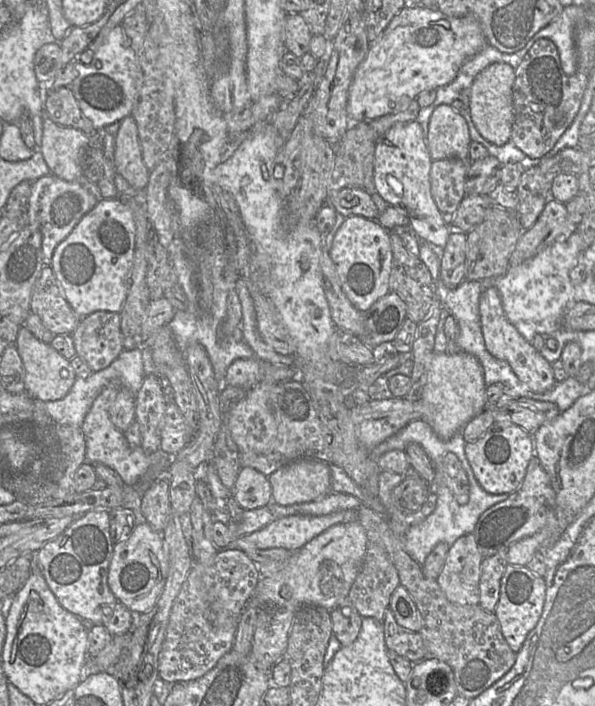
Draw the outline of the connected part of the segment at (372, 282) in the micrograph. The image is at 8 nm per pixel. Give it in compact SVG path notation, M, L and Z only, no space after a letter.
M349 216L335 233L329 255L335 265L341 288L352 305L367 311L377 300L389 292L392 267L390 232L376 220L362 216Z

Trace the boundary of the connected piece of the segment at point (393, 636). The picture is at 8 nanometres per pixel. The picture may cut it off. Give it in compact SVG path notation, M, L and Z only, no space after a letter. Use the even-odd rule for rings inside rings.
M389 608L385 611L383 629L385 643L389 650L412 663L427 659L427 650L421 633L399 626Z

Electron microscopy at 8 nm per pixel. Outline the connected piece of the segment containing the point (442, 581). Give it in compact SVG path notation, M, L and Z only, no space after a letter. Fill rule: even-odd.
M474 533L461 536L448 548L436 581L450 602L479 605L482 559Z

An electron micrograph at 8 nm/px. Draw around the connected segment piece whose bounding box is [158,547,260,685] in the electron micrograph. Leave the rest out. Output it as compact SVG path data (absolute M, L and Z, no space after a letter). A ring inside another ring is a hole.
M237 548L218 549L209 565L193 565L173 602L158 657L159 677L164 682L174 685L196 680L232 650L241 615L259 579L255 563Z

